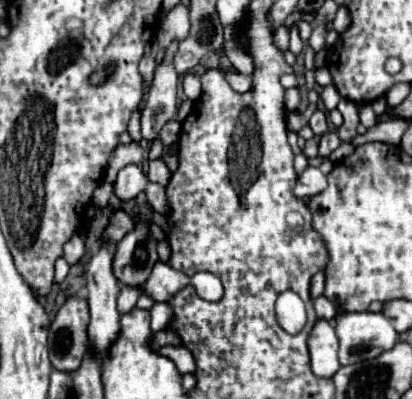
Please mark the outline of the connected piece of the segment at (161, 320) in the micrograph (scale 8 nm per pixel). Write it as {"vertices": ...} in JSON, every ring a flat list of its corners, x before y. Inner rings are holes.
{"vertices":[[156,302,152,306,150,314,152,314,152,330,154,332,164,330,172,322,172,318,174,318,174,310,172,310,172,306,168,302]]}

